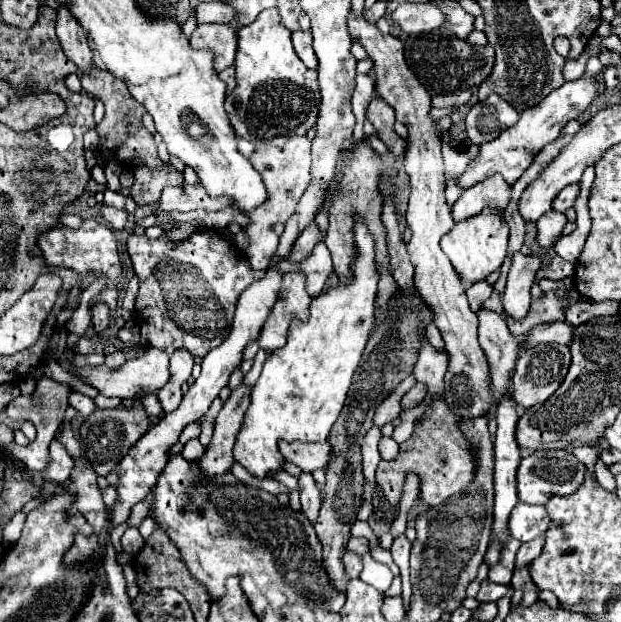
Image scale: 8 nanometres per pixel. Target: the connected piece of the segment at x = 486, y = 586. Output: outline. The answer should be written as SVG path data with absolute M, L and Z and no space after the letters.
M485 580L481 584L481 590L477 592L475 600L479 600L479 602L497 602L507 592L507 588L509 586L505 586L505 584L493 584L493 582Z

